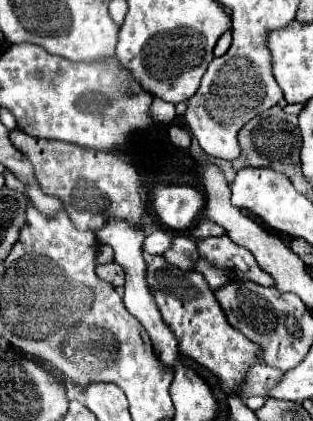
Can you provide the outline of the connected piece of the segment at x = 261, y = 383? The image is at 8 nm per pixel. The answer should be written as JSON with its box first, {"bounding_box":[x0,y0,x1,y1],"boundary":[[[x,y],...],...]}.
{"bounding_box":[241,365,283,399],"boundary":[[[255,365],[247,373],[247,381],[241,385],[241,397],[251,397],[251,395],[261,395],[267,399],[267,391],[283,379],[283,371],[269,367],[269,365]]]}

